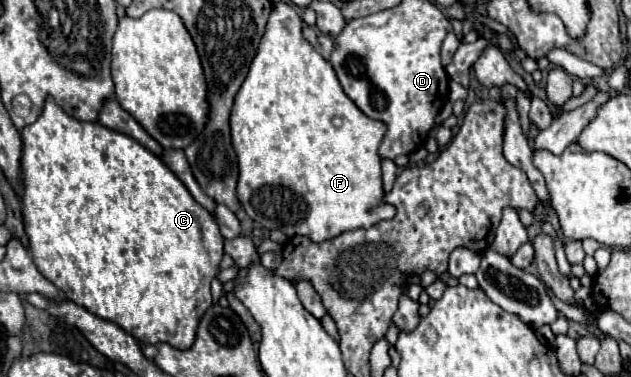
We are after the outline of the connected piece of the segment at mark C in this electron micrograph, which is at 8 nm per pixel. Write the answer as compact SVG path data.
M50 97L46 99L42 115L32 125L26 125L22 129L22 141L24 141L22 213L24 213L24 227L26 227L26 235L28 235L28 243L30 243L30 253L34 257L38 271L48 281L52 281L66 295L66 299L74 301L76 305L84 307L86 311L94 313L100 319L116 323L142 345L168 343L176 349L190 349L196 339L198 323L200 323L202 315L206 313L206 309L212 305L210 281L218 275L218 267L220 267L220 261L224 255L224 237L222 237L214 217L194 201L194 197L184 187L184 183L162 163L160 157L146 151L146 147L142 147L138 141L130 139L124 133L112 131L100 123L84 123L84 121L76 121L76 119L68 117Z

